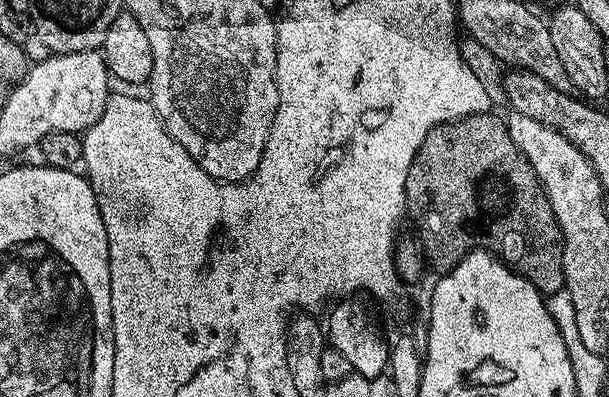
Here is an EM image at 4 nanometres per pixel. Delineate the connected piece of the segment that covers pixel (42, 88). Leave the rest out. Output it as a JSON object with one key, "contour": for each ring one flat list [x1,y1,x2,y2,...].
{"contour":[[100,49,45,56,42,62,34,61,25,79,29,82,29,138,24,145,36,147,49,133,73,133,80,135,89,130,108,108,111,89,109,63]]}

